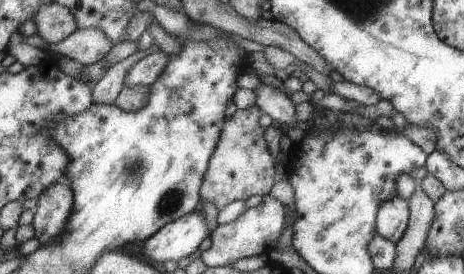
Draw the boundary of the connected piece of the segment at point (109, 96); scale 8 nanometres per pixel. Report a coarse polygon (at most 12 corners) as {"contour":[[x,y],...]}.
{"contour":[[157,45],[110,66],[92,88],[92,101],[113,103],[127,71]]}

